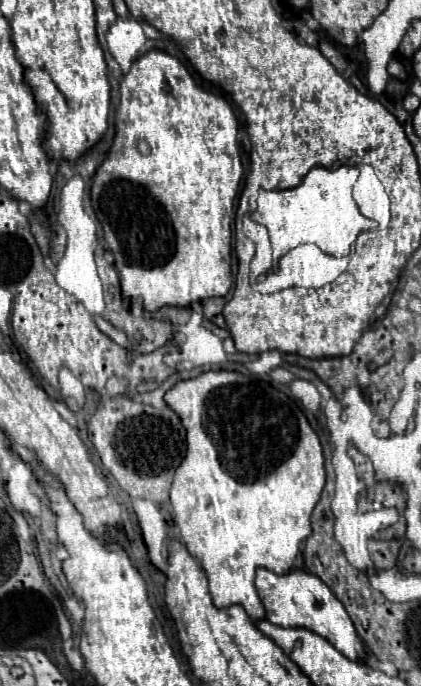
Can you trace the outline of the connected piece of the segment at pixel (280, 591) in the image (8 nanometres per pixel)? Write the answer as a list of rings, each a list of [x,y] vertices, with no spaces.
[[[258,568],[256,588],[266,610],[266,620],[270,620],[272,624],[282,628],[306,628],[326,638],[348,660],[364,660],[368,656],[364,652],[364,642],[356,634],[356,628],[342,602],[318,576],[306,572],[304,568],[292,568],[288,574],[276,574],[268,568]]]

